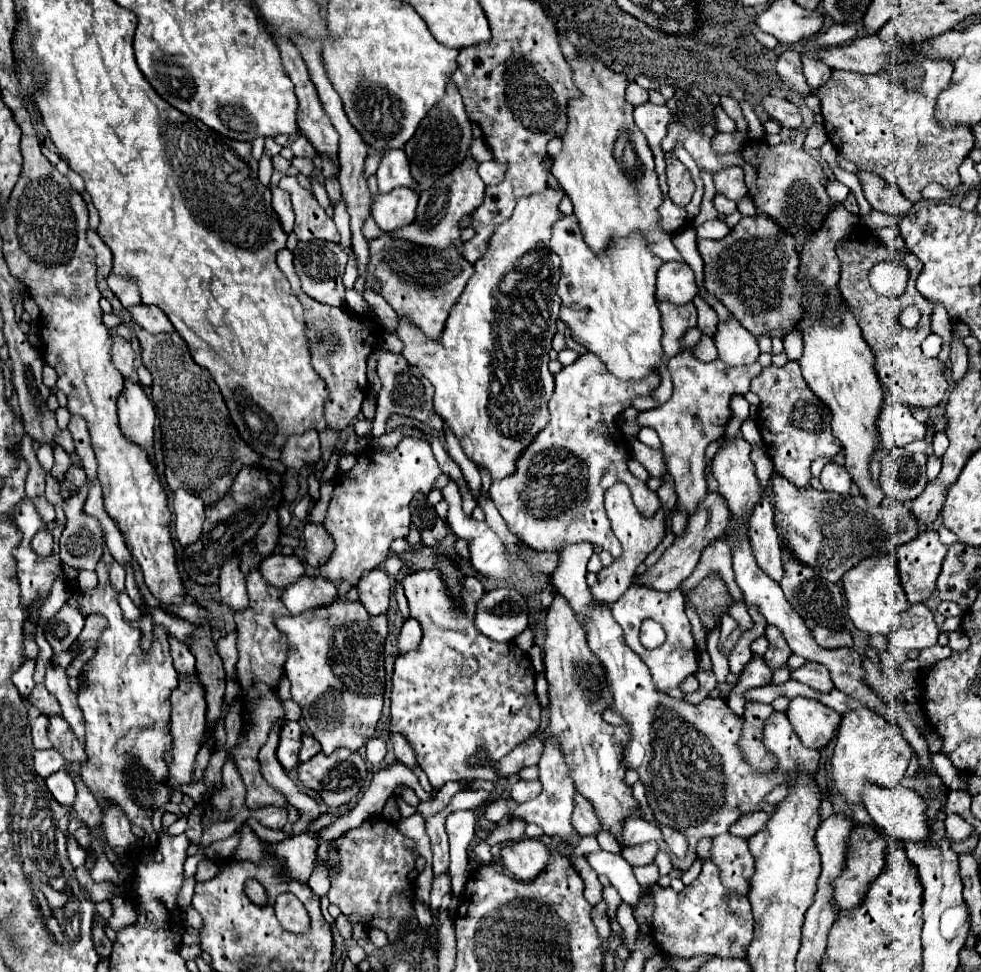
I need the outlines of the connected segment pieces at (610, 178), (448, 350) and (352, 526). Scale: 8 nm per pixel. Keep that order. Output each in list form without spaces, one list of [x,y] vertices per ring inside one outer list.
[[[580,55],[570,65],[582,99],[570,99],[568,103],[568,129],[562,137],[562,153],[554,157],[552,175],[574,203],[574,215],[584,233],[584,241],[594,253],[604,253],[614,241],[636,231],[646,237],[650,253],[664,263],[684,263],[672,237],[658,225],[662,191],[658,187],[652,151],[632,119],[634,107],[624,99],[626,77],[614,73],[594,57]]]
[[[548,187],[544,193],[522,197],[516,203],[512,217],[498,225],[490,237],[490,249],[474,265],[476,273],[468,281],[458,303],[450,309],[448,321],[438,339],[428,339],[414,323],[410,323],[408,317],[398,317],[398,325],[394,329],[398,339],[404,343],[402,355],[434,385],[436,413],[456,433],[464,453],[476,465],[488,467],[492,479],[502,479],[514,473],[518,453],[522,453],[522,449],[526,449],[538,431],[550,421],[548,401],[554,391],[554,377],[548,371],[548,353],[552,349],[552,337],[556,335],[556,321],[560,313],[560,297],[556,293],[560,261],[550,249],[550,233],[552,225],[564,217],[558,211],[560,199],[562,193]]]
[[[402,439],[392,453],[366,449],[358,455],[352,471],[340,475],[324,519],[326,531],[334,537],[336,549],[320,567],[320,575],[330,581],[348,581],[358,585],[364,571],[380,567],[390,557],[390,545],[410,531],[410,503],[422,493],[428,495],[442,469],[432,453],[430,443],[420,439]]]

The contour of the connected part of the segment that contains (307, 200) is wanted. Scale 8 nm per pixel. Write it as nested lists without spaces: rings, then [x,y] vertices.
[[[292,175],[280,179],[280,185],[292,197],[292,207],[296,213],[294,233],[296,233],[298,241],[310,241],[310,239],[326,239],[326,241],[334,241],[334,243],[340,241],[334,221],[318,205],[314,193],[304,189],[298,183],[298,179]]]

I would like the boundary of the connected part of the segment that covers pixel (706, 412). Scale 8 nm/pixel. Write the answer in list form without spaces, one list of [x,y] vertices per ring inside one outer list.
[[[684,349],[668,361],[668,371],[674,381],[674,393],[670,401],[658,405],[652,411],[642,411],[636,417],[638,427],[652,427],[660,441],[668,473],[676,483],[678,503],[674,513],[686,513],[688,517],[696,513],[702,497],[708,495],[704,469],[706,469],[706,447],[710,441],[718,441],[724,435],[726,423],[730,419],[730,399],[740,393],[750,391],[750,381],[762,371],[760,363],[730,367],[722,361],[702,363],[694,357],[694,349]]]

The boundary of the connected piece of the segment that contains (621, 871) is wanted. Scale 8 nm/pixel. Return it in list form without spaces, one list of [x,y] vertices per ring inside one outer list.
[[[602,849],[594,851],[594,853],[586,853],[584,857],[596,873],[604,873],[610,879],[610,883],[618,889],[624,903],[628,903],[632,907],[638,903],[638,899],[642,895],[642,887],[638,885],[630,863],[626,863],[622,857],[616,857]]]

